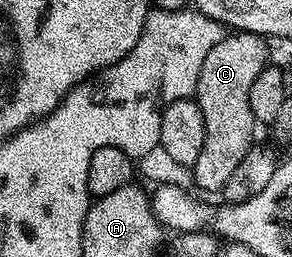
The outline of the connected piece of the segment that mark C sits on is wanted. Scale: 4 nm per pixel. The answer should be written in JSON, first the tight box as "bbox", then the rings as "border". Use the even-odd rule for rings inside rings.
{"bbox":[191,31,269,193],"border":[[[234,31],[222,35],[219,43],[203,58],[201,73],[195,89],[200,103],[204,105],[205,137],[199,158],[191,165],[193,180],[205,192],[220,193],[235,166],[243,162],[243,154],[254,143],[255,121],[251,114],[249,95],[253,83],[267,67],[269,56],[266,37],[256,32]],[[233,35],[233,36],[229,36]],[[201,95],[201,96],[200,96]]]}

